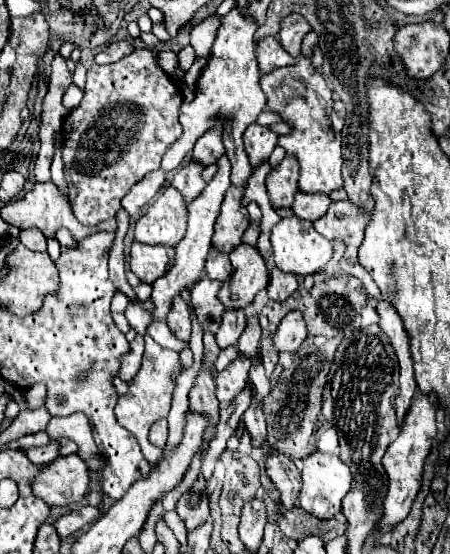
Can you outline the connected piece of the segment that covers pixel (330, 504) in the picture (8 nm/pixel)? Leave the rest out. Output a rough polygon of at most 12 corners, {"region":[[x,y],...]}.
{"region":[[336,454],[306,460],[298,502],[316,518],[340,512],[350,468]]}

